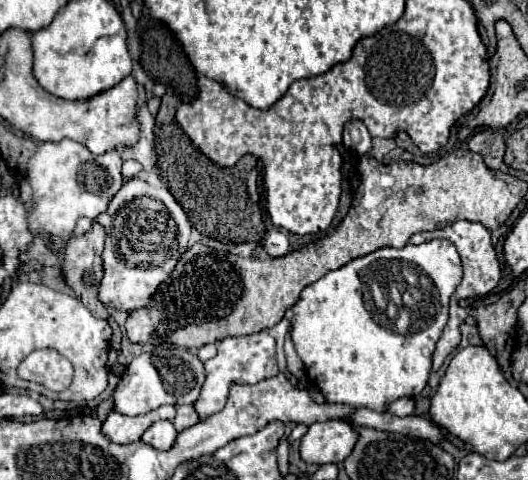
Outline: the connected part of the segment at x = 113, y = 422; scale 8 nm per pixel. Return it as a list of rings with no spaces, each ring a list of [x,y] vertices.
[[[163,405],[147,415],[139,415],[139,417],[123,417],[115,411],[109,413],[107,421],[103,423],[103,435],[117,445],[129,445],[141,439],[141,435],[155,423],[161,419],[175,419],[175,405]]]

